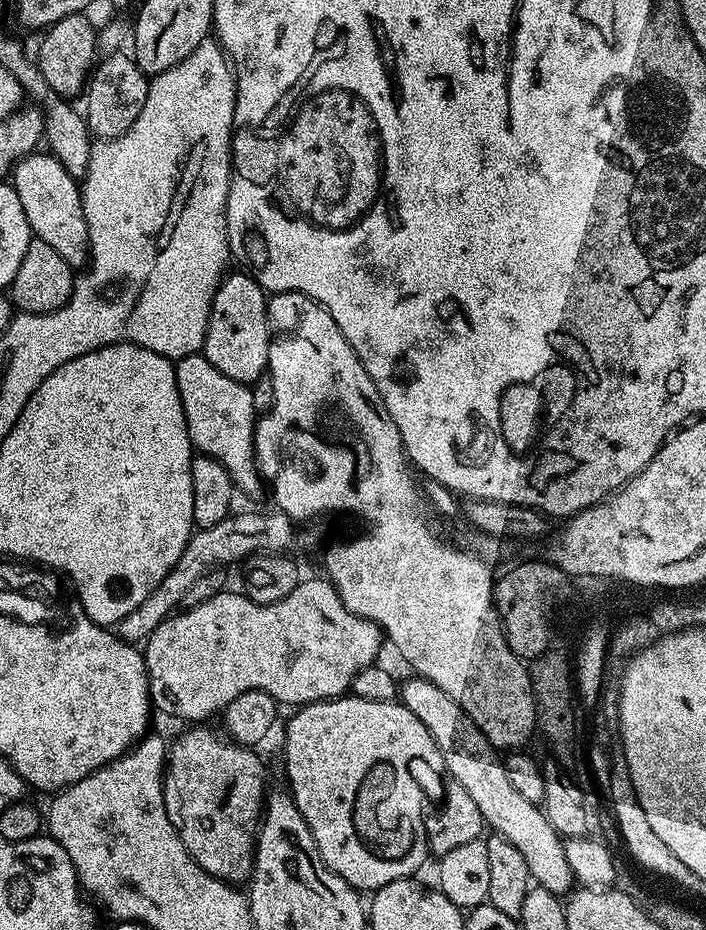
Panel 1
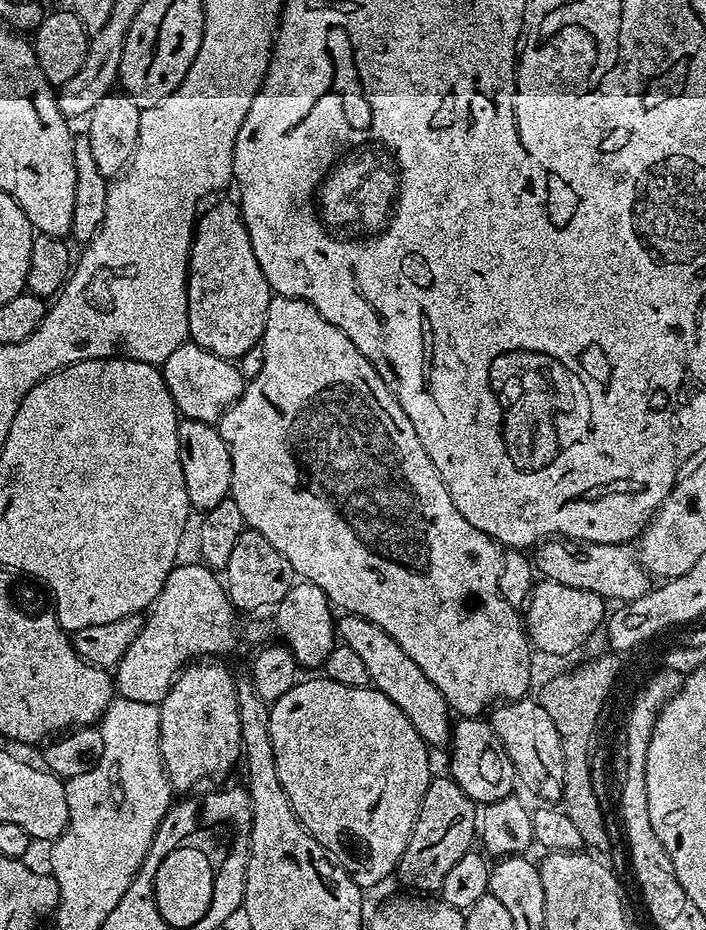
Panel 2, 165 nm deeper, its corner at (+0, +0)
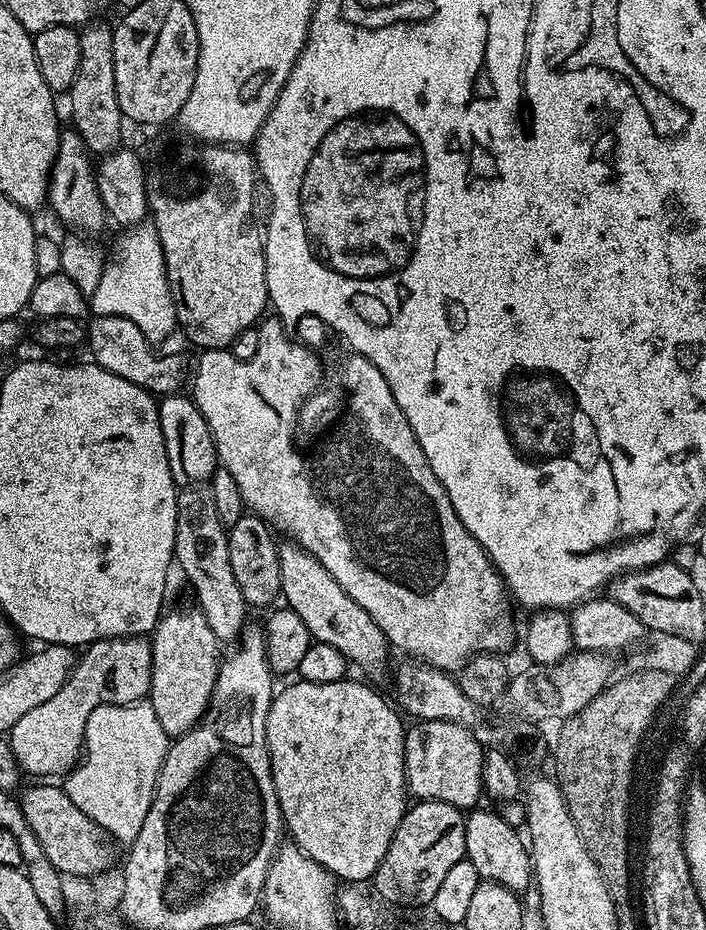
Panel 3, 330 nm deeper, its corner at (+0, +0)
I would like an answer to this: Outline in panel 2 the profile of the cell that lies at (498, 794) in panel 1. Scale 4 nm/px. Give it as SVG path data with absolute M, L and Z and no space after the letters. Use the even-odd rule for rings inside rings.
M344 614L341 617L338 620L339 639L362 657L372 679L371 687L386 694L386 698L390 698L390 702L394 702L394 706L398 706L398 710L410 718L410 726L418 730L425 744L433 749L440 748L443 744L445 747L452 739L454 720L438 686L434 686L434 682L430 682L430 678L418 670L418 665L410 658L410 654L406 654L406 650L402 650L402 646L398 646L398 642L394 642L386 630L382 630L382 626L361 616Z

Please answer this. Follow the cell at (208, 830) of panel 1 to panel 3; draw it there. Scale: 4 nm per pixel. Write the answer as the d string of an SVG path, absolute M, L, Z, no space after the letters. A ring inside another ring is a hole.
M191 607L165 611L150 636L152 685L147 699L154 714L158 714L158 722L162 722L162 730L170 738L179 738L204 719L222 659L222 645L214 630L210 630L210 622L206 622L199 607Z

